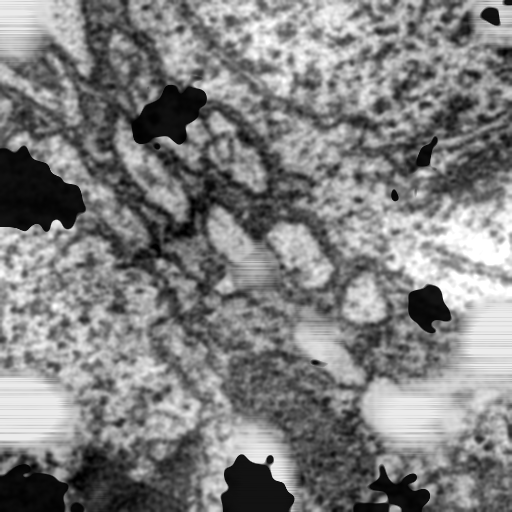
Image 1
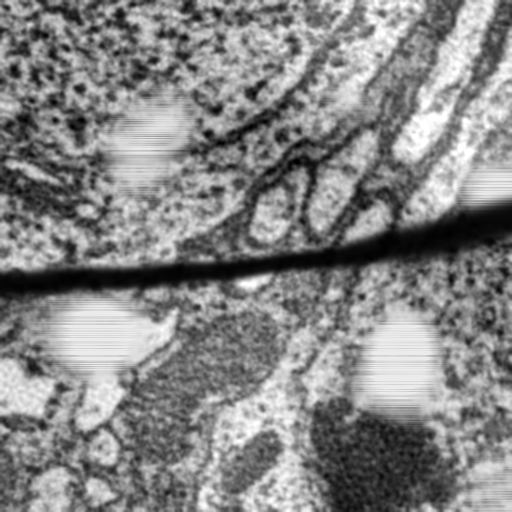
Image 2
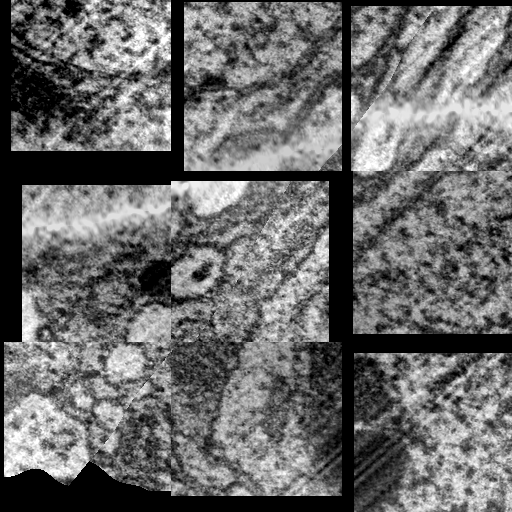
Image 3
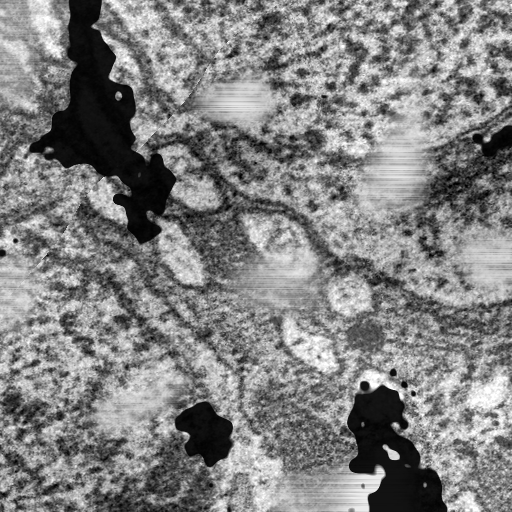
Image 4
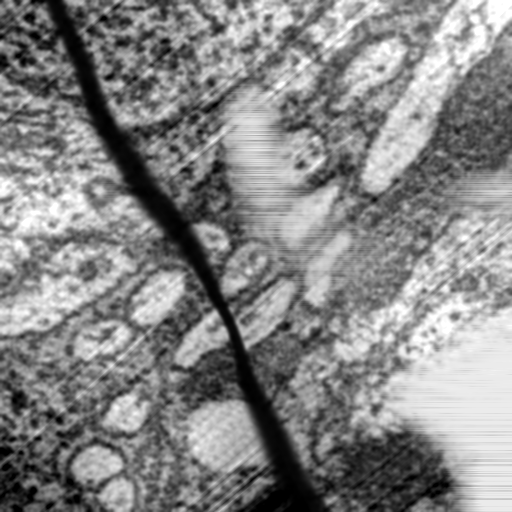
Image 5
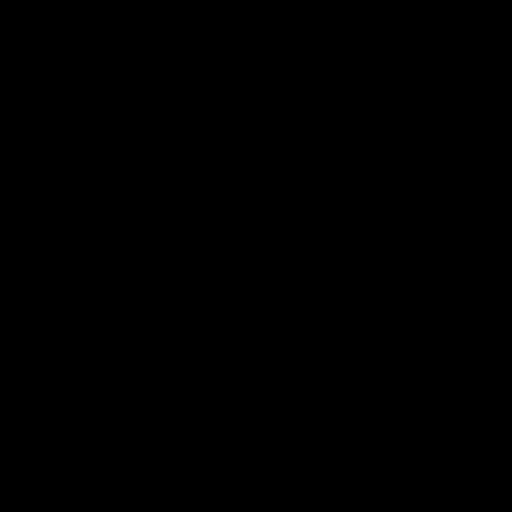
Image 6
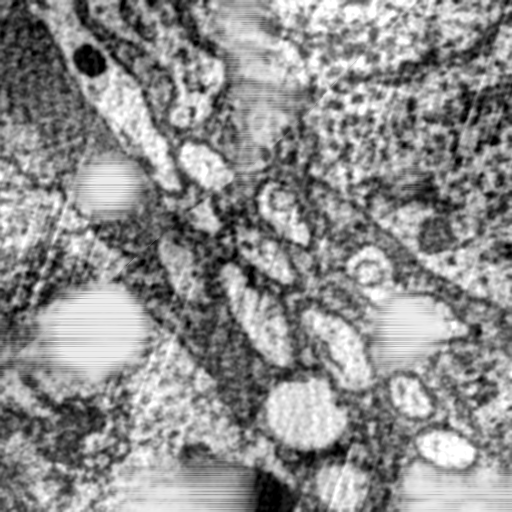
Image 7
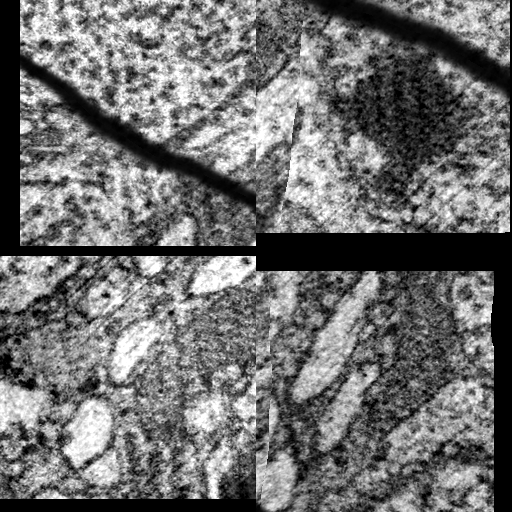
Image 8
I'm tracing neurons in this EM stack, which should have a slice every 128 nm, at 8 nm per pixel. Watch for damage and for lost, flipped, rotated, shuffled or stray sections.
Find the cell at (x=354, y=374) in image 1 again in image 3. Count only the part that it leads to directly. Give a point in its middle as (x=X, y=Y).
(x=193, y=276)

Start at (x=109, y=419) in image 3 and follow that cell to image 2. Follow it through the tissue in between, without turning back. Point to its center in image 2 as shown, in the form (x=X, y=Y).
(x=97, y=492)

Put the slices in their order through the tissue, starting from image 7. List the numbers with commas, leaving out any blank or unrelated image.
7, 5, 8, 2, 1, 4, 3

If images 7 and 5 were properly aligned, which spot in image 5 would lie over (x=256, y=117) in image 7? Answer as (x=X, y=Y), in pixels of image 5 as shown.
(x=229, y=187)

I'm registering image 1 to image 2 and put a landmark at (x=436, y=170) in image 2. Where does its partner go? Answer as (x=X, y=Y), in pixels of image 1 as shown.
(x=93, y=123)

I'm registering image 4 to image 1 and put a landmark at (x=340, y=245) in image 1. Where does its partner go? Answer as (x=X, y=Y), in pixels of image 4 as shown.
(x=337, y=254)

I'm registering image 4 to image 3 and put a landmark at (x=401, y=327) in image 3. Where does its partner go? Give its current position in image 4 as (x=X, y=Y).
(x=134, y=419)

